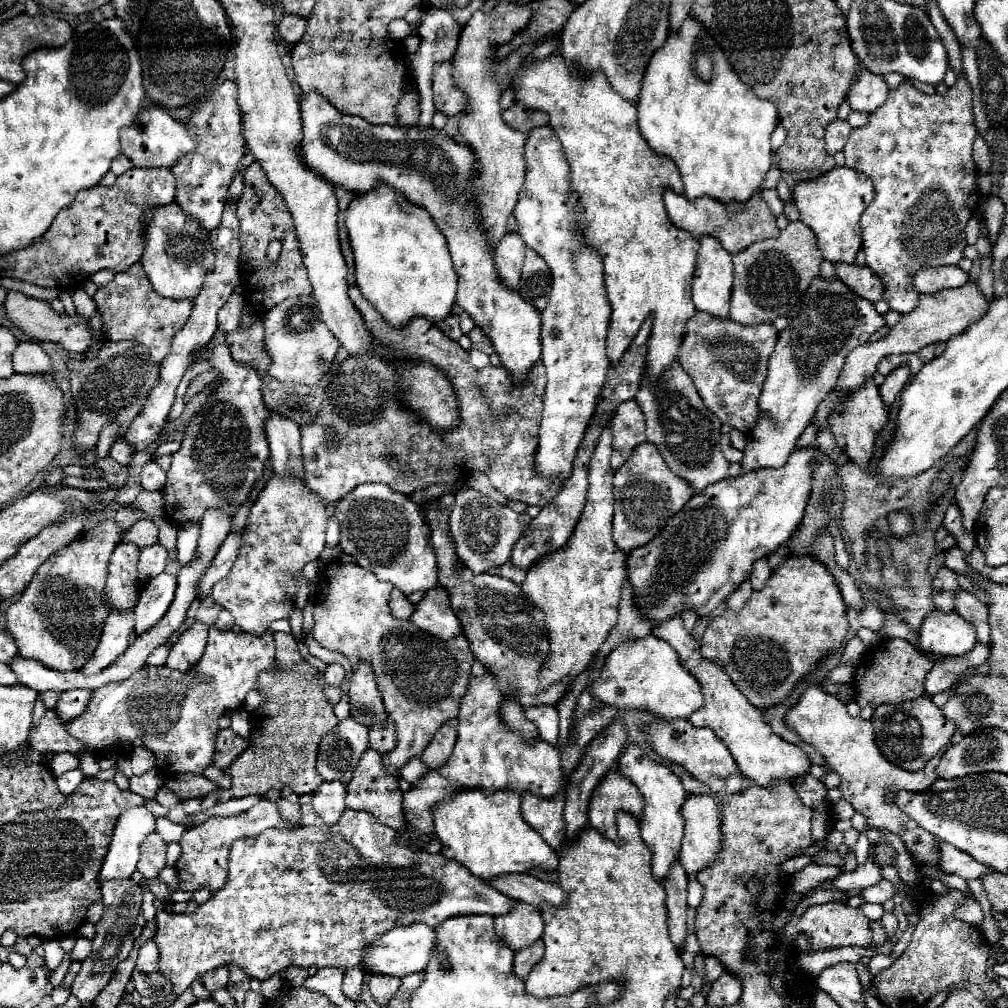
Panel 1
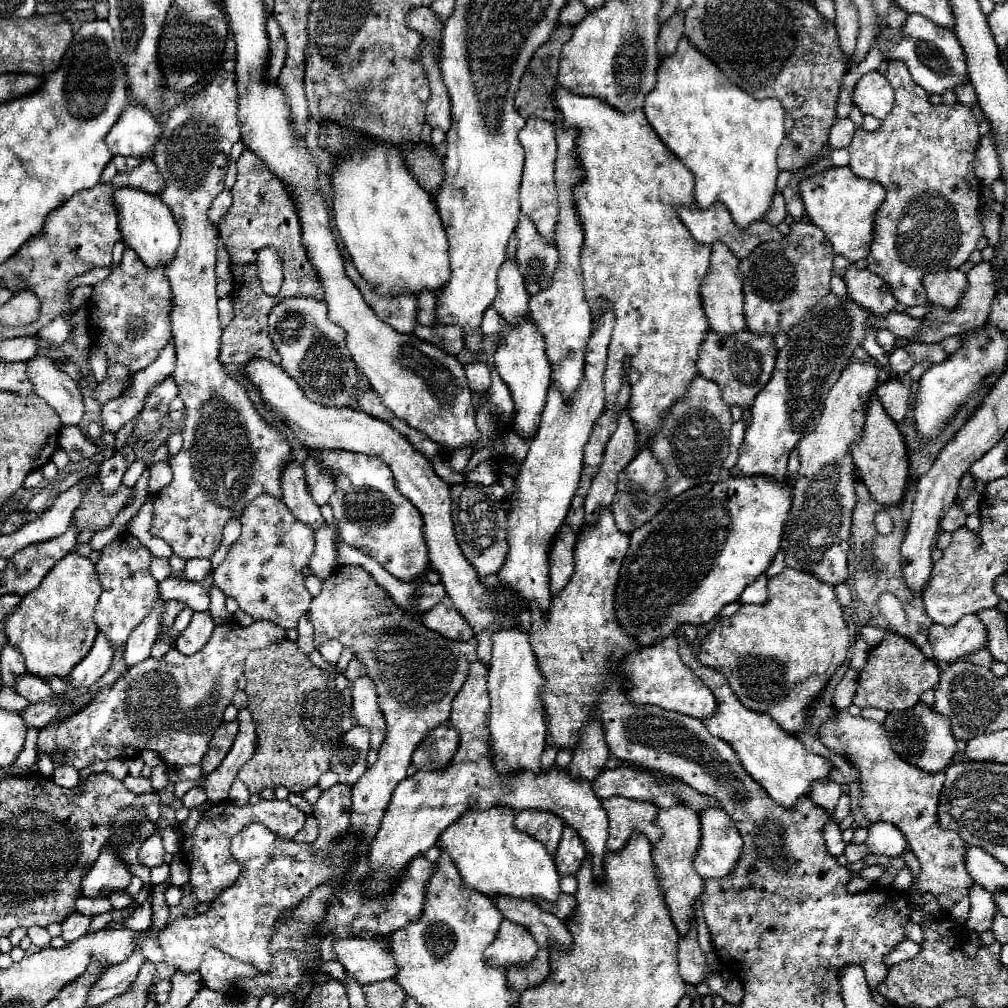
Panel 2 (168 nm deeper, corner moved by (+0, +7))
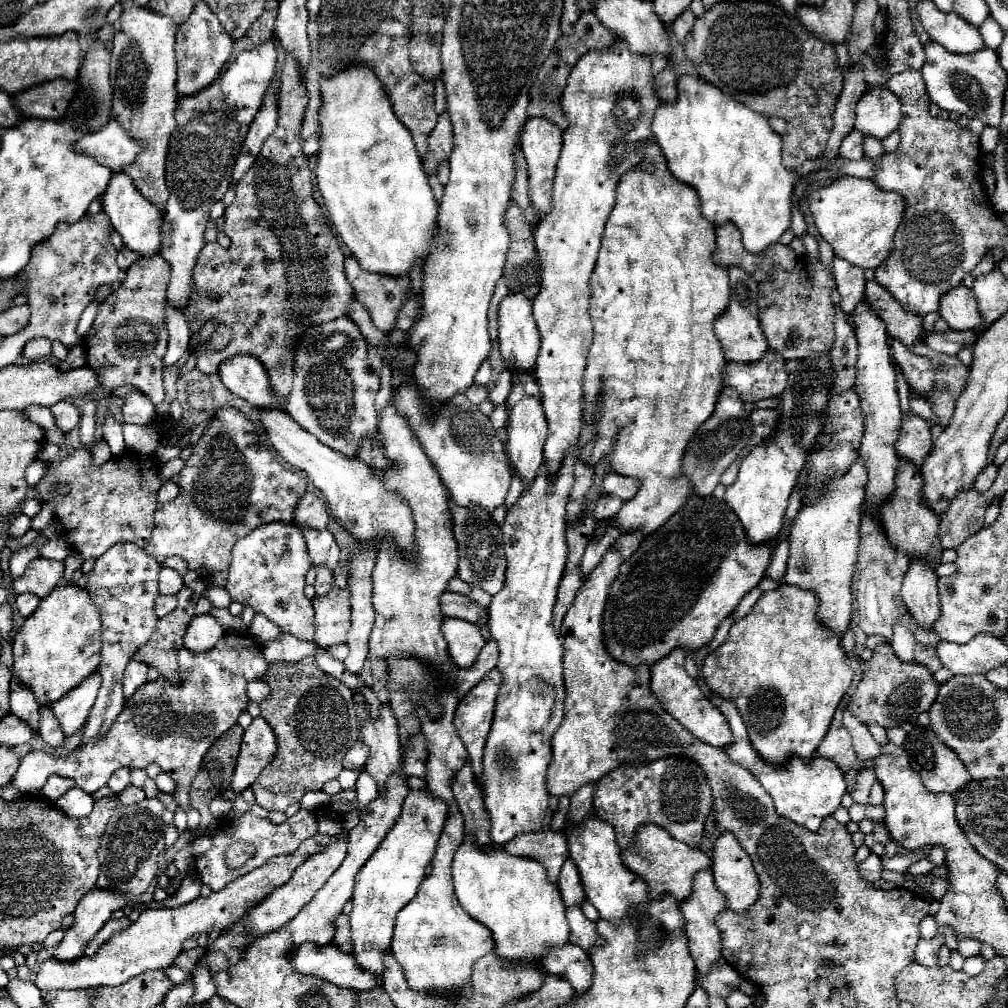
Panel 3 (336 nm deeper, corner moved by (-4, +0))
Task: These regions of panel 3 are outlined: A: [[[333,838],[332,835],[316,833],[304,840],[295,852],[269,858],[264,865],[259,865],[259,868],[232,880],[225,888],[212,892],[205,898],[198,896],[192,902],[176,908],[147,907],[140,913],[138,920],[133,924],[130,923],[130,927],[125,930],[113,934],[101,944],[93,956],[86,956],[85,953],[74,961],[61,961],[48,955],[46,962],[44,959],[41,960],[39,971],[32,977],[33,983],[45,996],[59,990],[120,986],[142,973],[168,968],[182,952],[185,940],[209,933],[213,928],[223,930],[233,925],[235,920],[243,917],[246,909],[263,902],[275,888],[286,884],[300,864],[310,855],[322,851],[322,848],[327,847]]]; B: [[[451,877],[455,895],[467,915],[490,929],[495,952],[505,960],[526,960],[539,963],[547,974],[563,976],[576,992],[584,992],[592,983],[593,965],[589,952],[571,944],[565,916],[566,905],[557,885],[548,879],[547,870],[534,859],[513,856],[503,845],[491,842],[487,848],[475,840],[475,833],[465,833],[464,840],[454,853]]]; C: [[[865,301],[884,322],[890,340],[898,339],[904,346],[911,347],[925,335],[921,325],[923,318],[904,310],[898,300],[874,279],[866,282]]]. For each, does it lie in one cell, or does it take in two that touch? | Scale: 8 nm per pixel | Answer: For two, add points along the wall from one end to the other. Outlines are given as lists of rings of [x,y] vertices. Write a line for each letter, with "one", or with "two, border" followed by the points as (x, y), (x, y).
A: one
B: two, border (569, 941), (560, 946), (550, 946), (541, 956), (540, 963)
C: one

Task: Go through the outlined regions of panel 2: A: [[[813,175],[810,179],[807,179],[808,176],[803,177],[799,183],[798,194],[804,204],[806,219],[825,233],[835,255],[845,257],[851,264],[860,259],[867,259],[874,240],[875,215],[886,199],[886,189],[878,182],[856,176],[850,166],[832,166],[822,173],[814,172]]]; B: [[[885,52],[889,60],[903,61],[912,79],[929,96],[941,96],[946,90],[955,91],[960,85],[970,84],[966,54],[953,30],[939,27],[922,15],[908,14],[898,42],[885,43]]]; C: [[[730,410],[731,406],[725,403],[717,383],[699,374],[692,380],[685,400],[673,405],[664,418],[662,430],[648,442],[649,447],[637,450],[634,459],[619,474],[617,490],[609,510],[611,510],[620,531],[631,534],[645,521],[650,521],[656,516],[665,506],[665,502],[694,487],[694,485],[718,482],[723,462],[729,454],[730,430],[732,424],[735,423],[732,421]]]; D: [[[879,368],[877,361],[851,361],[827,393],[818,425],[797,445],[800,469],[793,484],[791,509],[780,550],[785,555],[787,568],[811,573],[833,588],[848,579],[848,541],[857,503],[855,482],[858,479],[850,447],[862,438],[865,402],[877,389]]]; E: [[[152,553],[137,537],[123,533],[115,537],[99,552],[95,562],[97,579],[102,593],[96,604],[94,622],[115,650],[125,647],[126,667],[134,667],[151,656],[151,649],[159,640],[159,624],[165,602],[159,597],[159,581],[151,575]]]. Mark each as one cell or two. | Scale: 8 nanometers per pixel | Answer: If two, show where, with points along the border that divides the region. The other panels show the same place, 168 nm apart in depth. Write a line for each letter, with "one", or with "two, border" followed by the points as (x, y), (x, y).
A: one
B: one
C: two, border (649, 447), (651, 454), (665, 473), (666, 480), (659, 494), (664, 502)
D: one
E: two, border (158, 595), (149, 613), (128, 636), (125, 646)

